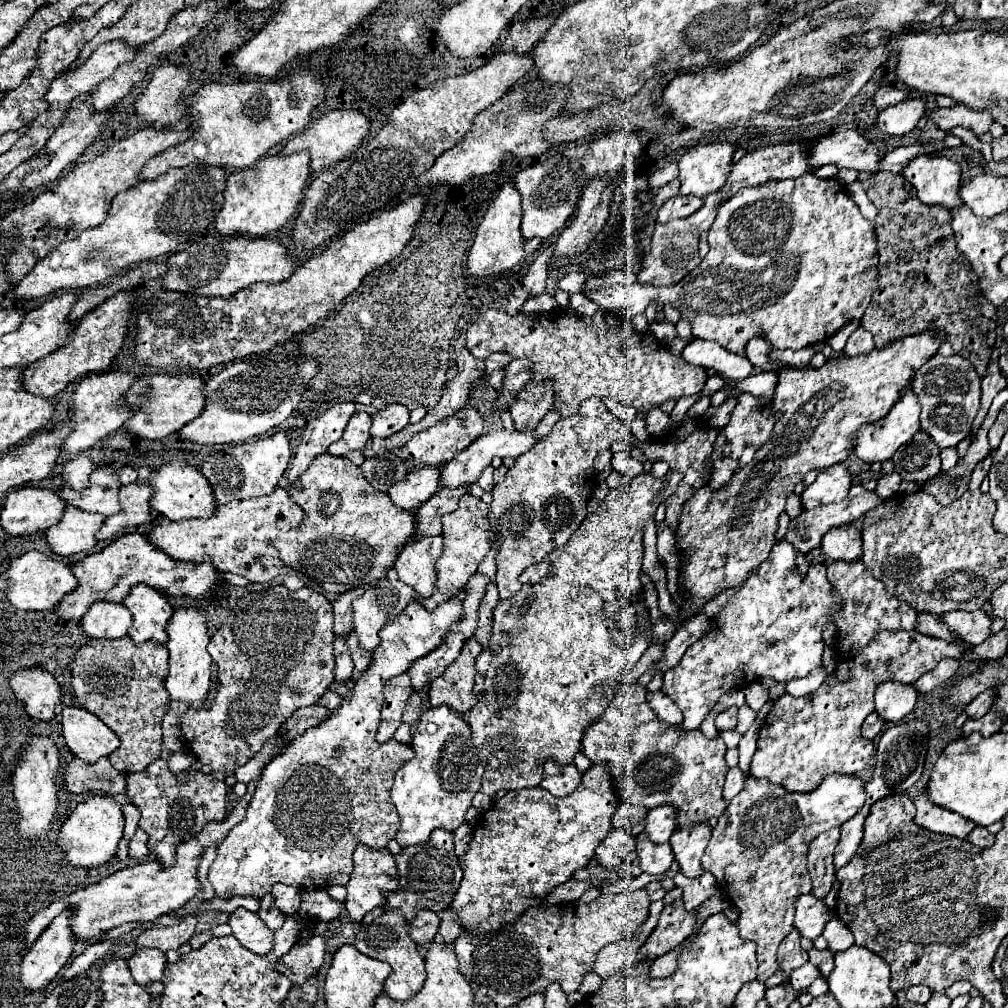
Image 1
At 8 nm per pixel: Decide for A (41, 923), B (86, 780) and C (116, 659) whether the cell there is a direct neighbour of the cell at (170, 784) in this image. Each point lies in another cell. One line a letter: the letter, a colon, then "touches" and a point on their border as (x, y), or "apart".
A: touches (188, 840)
B: touches (126, 782)
C: touches (145, 769)

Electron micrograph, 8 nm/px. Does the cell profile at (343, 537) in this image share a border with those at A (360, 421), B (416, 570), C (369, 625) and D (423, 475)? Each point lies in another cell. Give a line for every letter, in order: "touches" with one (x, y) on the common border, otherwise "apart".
A: touches (334, 454)
B: touches (398, 554)
C: touches (378, 579)
D: touches (397, 506)

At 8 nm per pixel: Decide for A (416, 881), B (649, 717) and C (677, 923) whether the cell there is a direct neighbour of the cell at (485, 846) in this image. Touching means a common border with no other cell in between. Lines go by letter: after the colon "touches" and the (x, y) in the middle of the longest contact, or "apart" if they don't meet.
A: touches (459, 884)
B: touches (610, 779)
C: apart

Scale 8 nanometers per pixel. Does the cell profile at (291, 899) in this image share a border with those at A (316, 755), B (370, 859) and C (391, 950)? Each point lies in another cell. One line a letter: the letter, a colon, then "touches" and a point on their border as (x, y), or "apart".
A: touches (286, 884)
B: apart
C: apart

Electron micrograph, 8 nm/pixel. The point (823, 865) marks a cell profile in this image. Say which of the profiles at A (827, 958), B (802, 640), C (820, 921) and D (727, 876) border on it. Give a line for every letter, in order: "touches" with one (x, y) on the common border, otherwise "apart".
A: apart
B: apart
C: touches (815, 896)
D: touches (808, 852)

